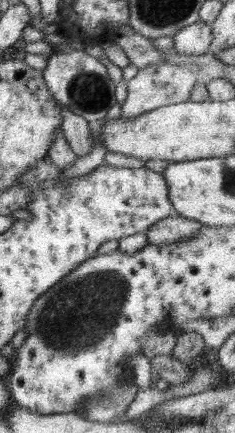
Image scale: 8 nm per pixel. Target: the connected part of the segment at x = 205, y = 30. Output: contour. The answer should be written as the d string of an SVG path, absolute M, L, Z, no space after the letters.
M199 20L179 29L173 38L174 50L180 54L199 56L205 54L210 50L210 44L213 41L213 34L211 34L211 26Z

